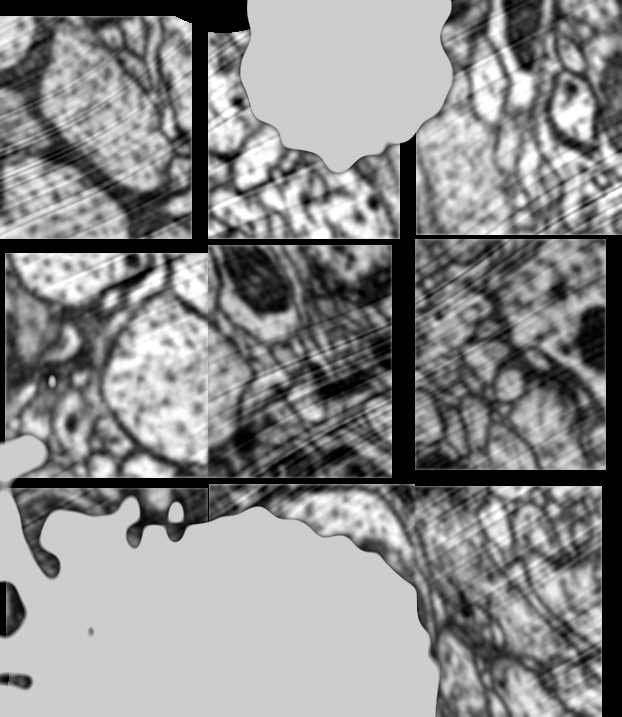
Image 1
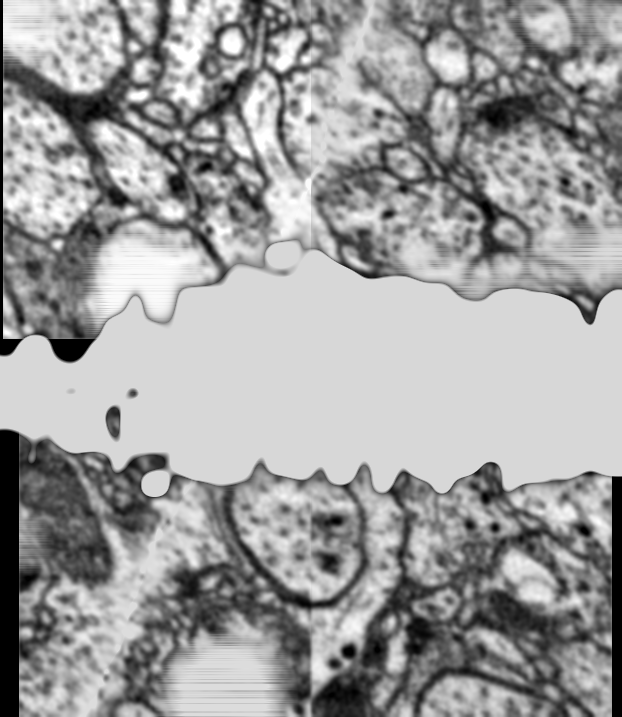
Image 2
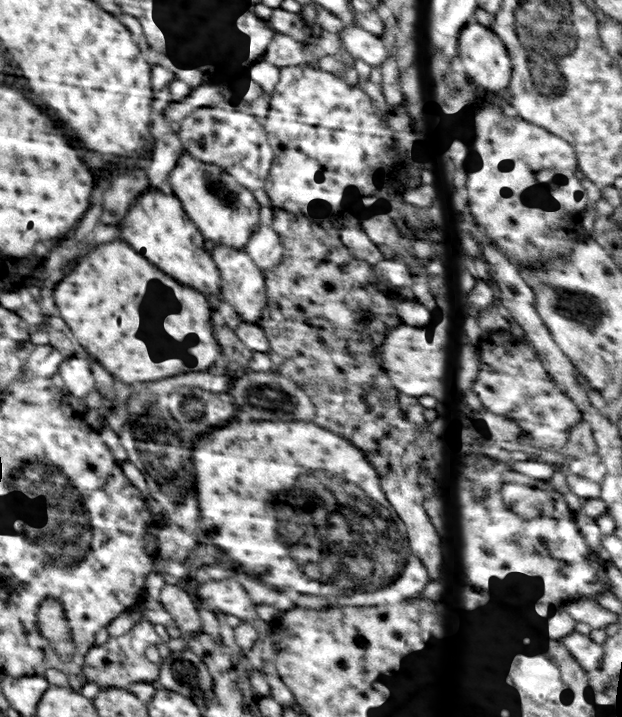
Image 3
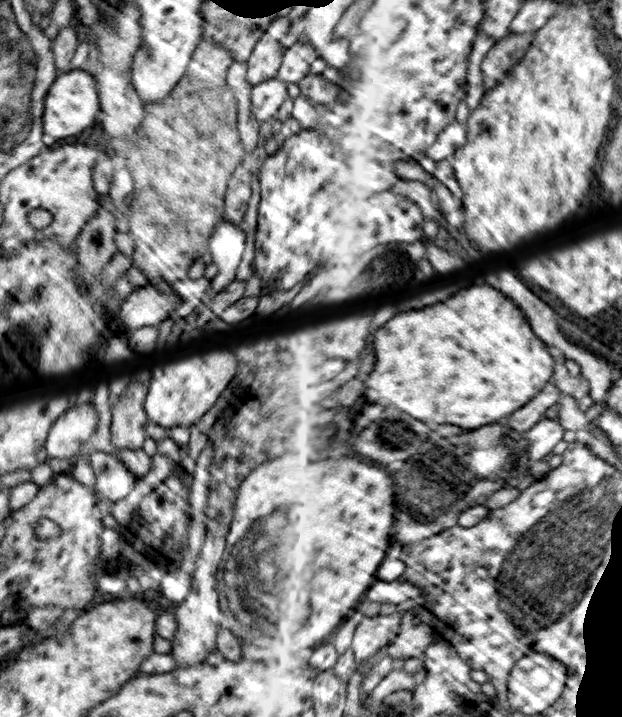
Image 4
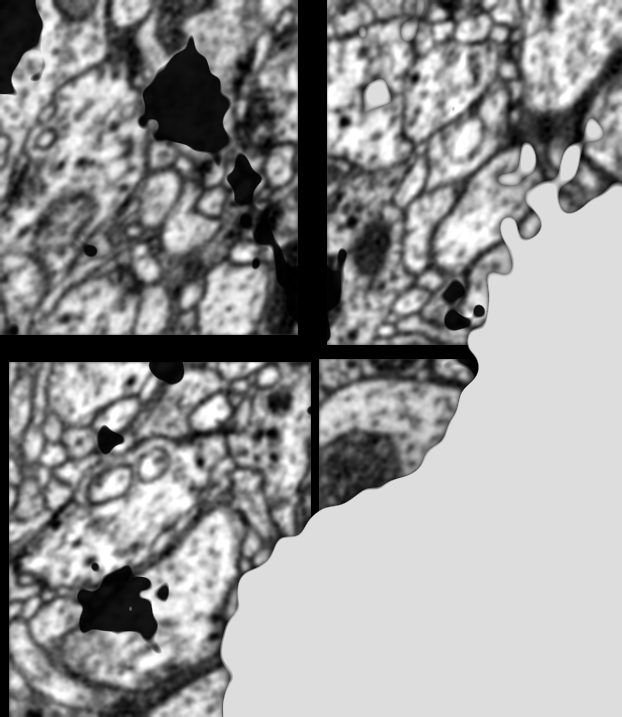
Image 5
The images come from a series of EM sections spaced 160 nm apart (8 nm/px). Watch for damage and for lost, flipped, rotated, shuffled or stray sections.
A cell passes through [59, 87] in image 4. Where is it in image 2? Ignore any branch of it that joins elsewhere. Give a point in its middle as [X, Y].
[548, 23]

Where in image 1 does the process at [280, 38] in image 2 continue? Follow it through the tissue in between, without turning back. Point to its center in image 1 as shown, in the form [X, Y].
[253, 165]

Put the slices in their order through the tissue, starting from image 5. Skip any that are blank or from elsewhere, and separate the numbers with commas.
5, 3, 4, 1, 2

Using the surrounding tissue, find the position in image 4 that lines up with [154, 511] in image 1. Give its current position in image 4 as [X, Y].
[499, 472]

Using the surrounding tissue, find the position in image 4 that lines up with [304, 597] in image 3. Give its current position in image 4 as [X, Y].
[305, 651]

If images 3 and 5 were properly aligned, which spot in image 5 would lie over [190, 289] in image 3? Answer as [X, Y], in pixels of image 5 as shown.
[484, 248]

